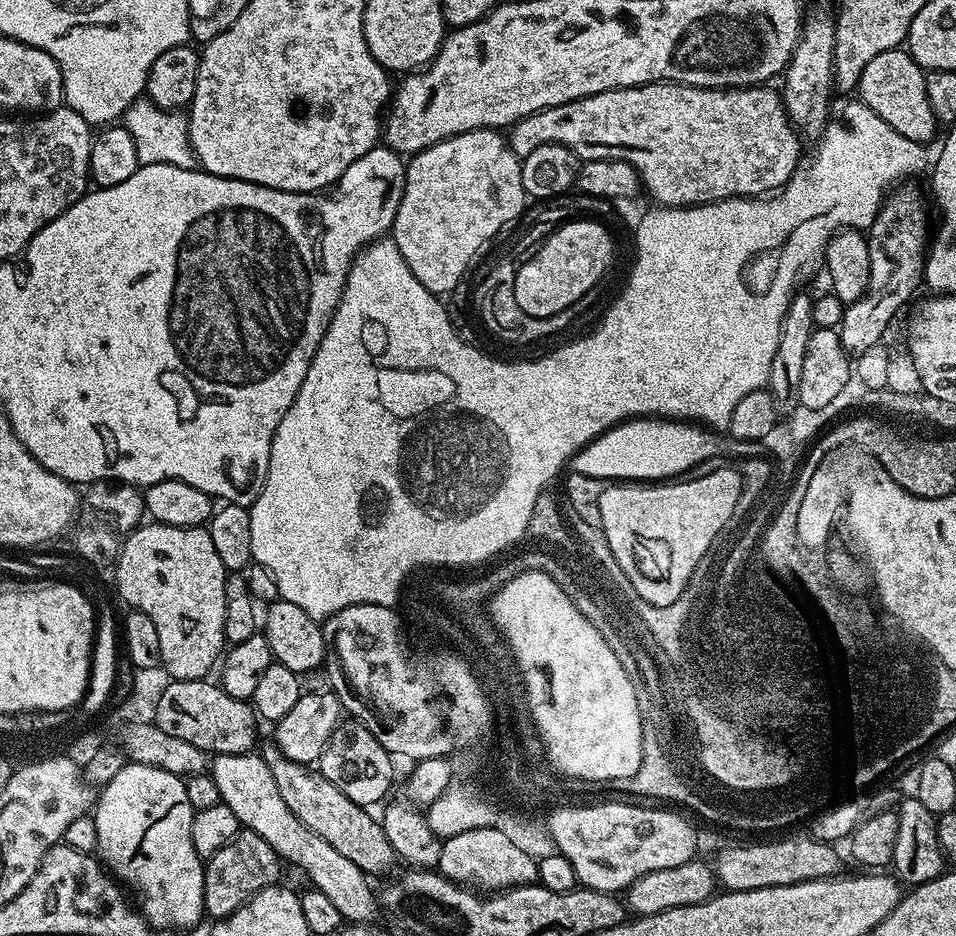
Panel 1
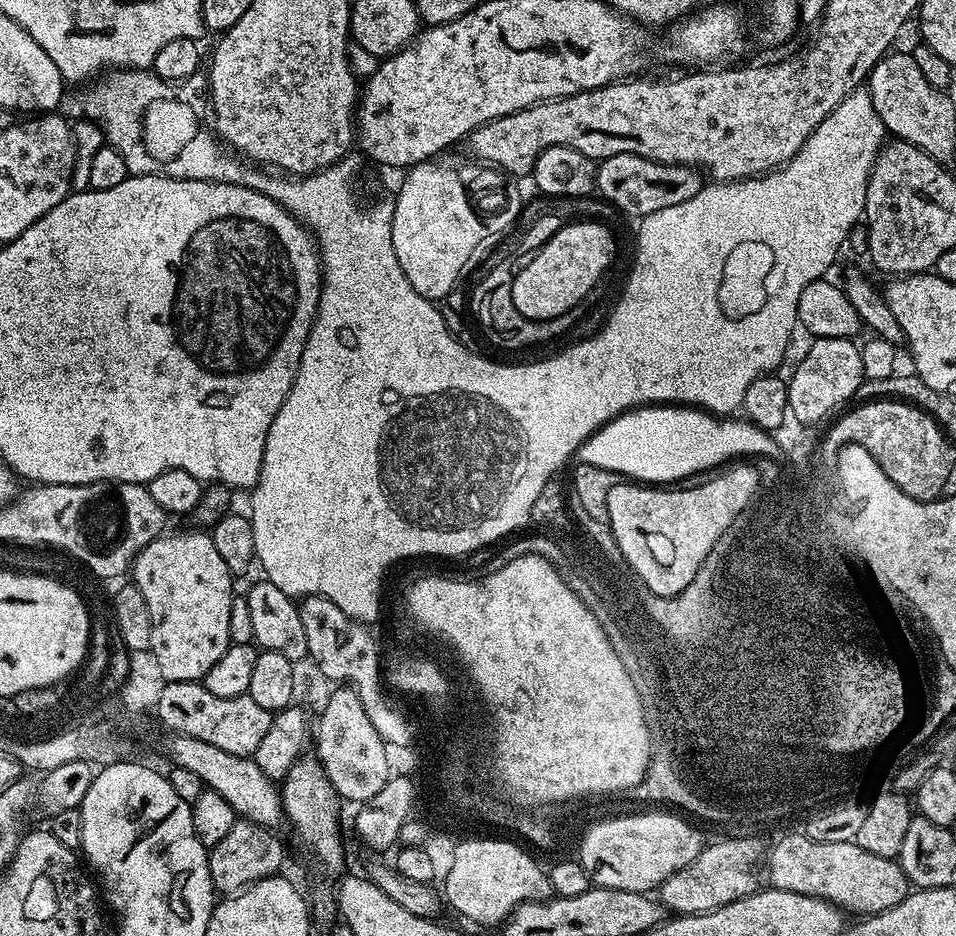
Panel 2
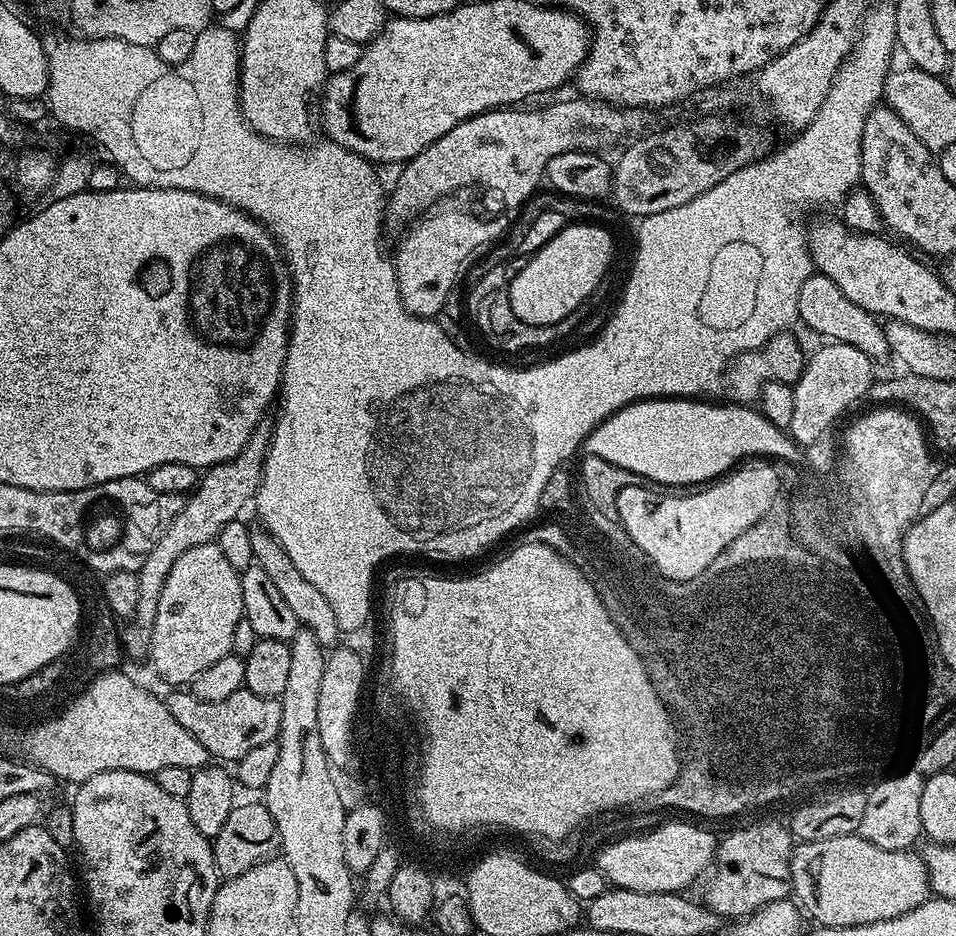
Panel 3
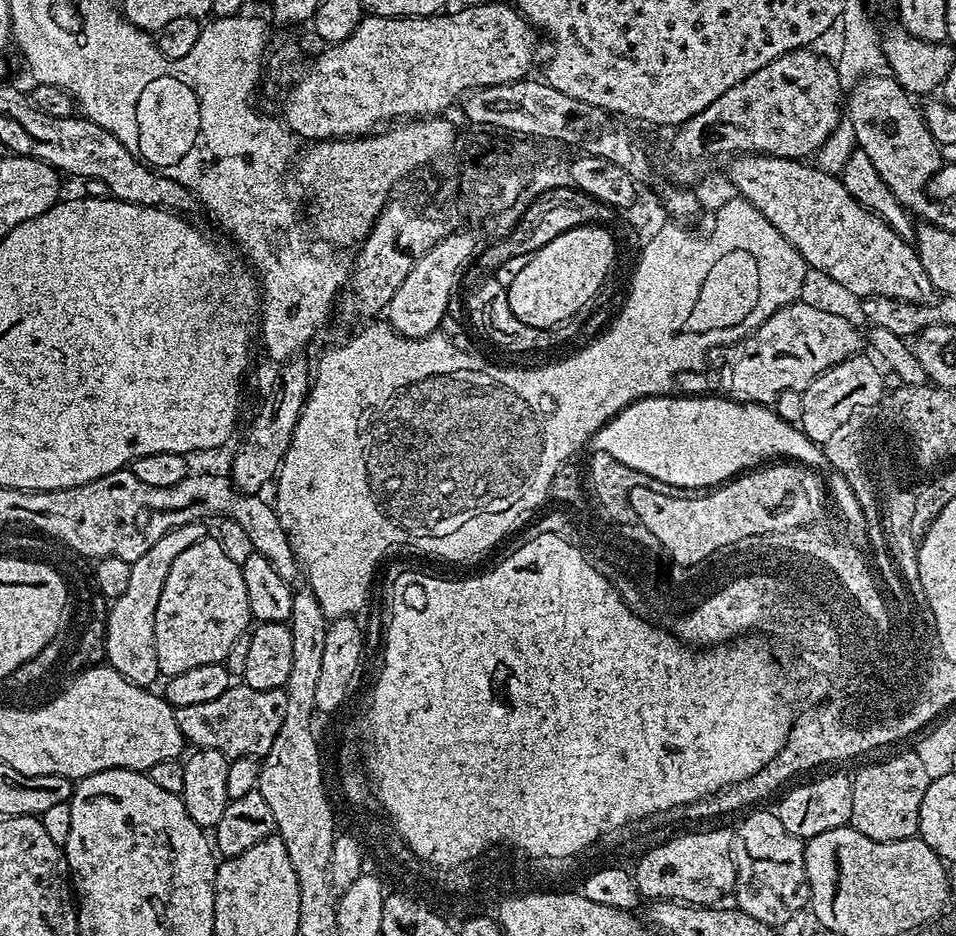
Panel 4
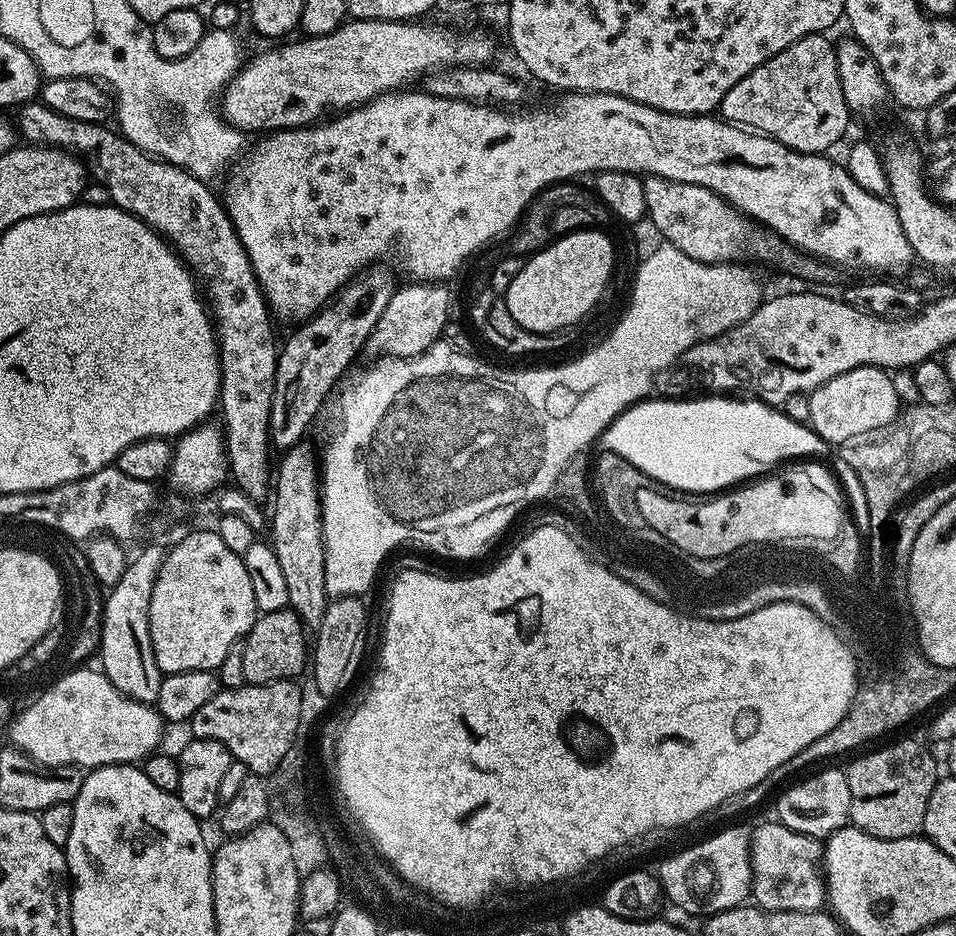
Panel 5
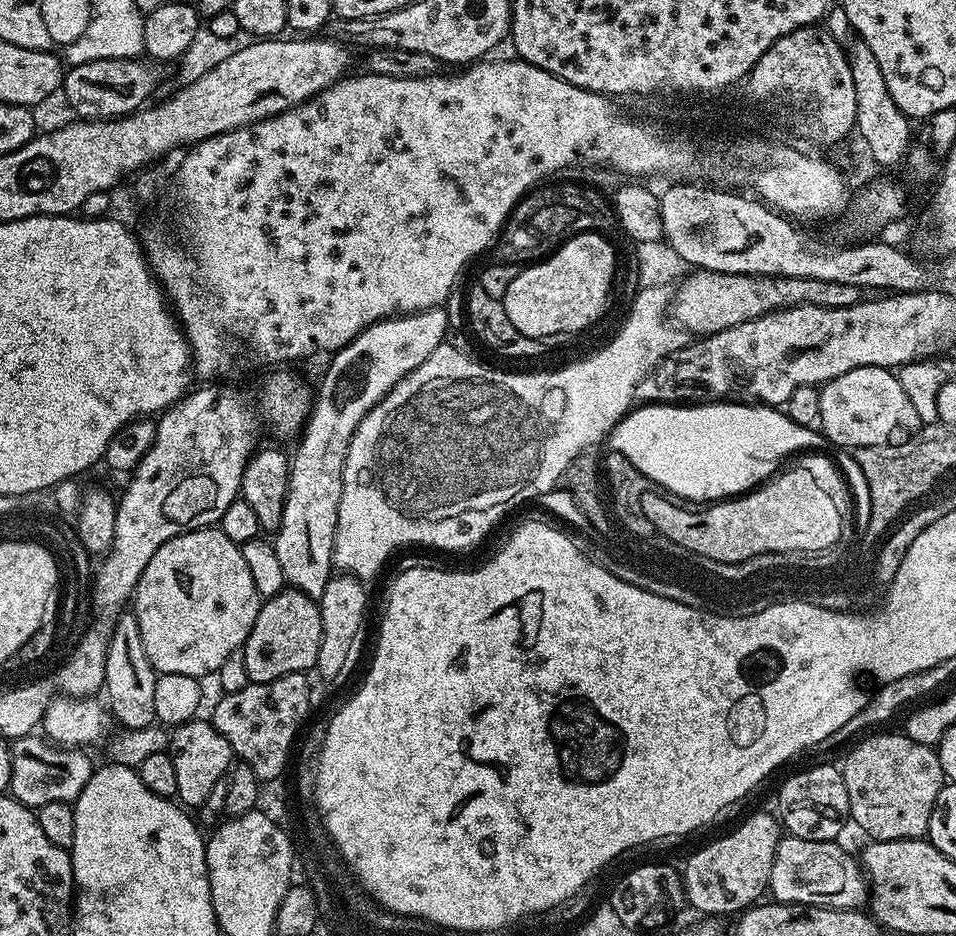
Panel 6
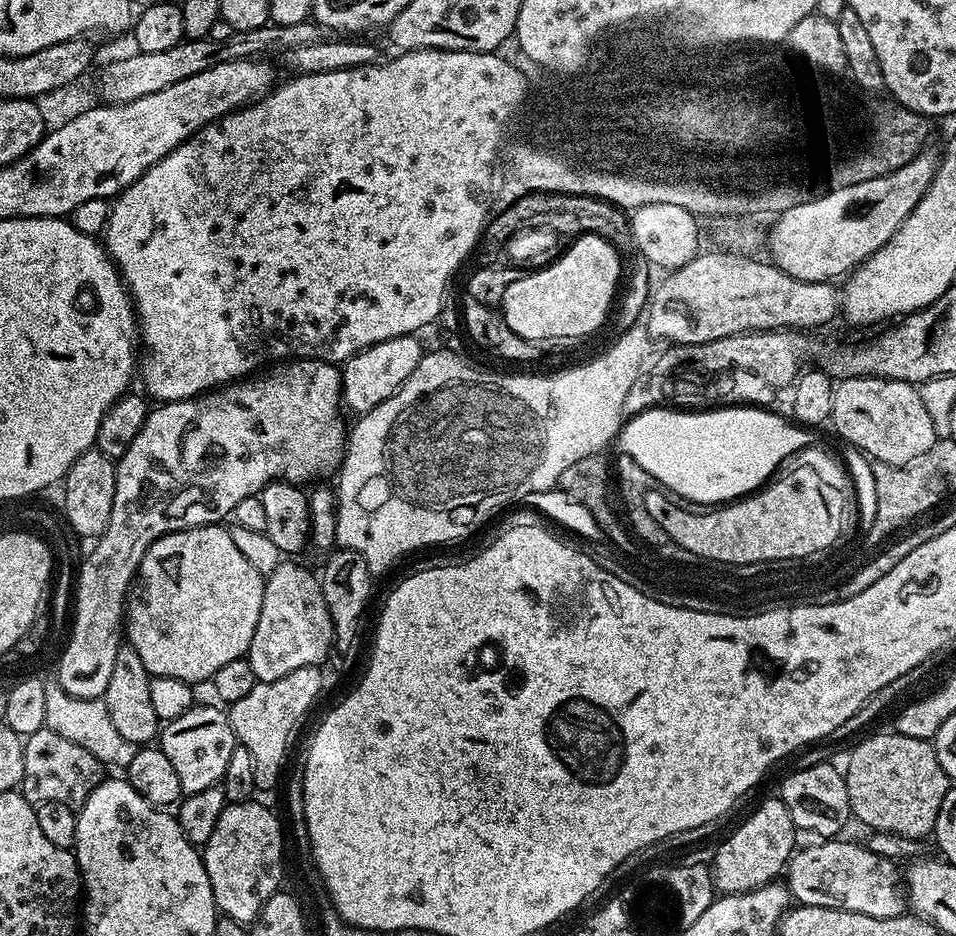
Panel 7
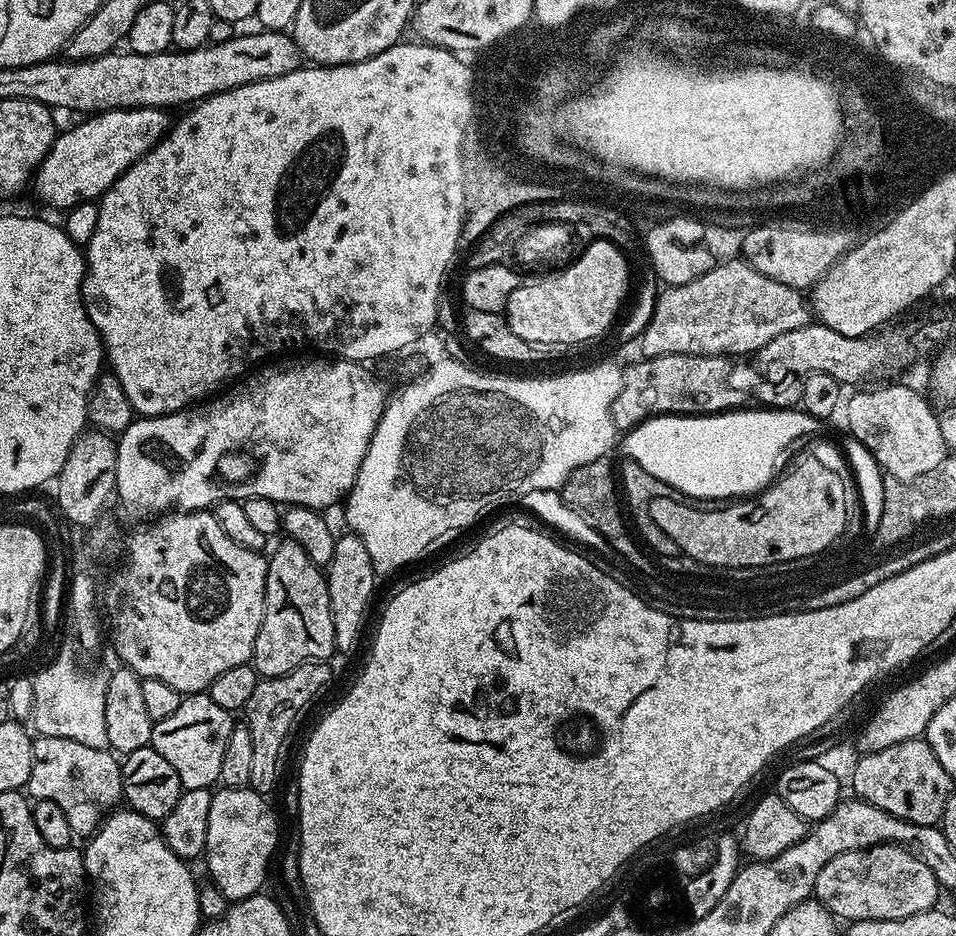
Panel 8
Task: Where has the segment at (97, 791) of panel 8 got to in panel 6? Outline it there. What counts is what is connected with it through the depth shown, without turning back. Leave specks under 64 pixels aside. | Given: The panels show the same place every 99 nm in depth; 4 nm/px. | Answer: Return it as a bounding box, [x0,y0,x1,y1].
[10,734,94,810]

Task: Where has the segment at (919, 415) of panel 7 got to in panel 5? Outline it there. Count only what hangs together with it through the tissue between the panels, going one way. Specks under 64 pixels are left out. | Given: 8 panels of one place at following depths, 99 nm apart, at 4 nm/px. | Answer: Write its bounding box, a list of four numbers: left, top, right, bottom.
[808,368,902,446]

